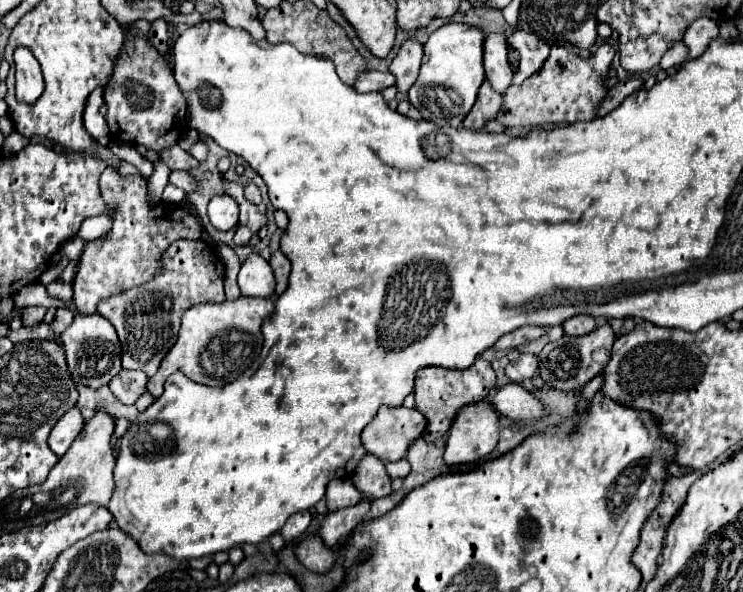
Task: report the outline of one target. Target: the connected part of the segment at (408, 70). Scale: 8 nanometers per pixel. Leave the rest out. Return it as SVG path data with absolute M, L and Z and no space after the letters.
M406 40L400 46L396 58L392 60L390 72L396 76L396 88L400 96L404 96L418 78L420 60L422 60L422 44L416 40Z

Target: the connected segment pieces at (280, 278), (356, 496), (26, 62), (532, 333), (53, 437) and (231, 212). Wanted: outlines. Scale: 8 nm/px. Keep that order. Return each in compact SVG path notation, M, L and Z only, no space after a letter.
M278 250L272 254L270 258L270 266L274 270L274 276L276 276L276 294L280 296L286 286L288 286L288 276L290 276L290 260Z
M334 478L326 488L326 514L340 508L354 506L362 500L362 494L354 488L350 478Z
M18 48L14 52L14 62L16 62L16 98L20 102L36 100L44 90L44 80L38 62L26 48Z
M526 326L526 328L518 328L506 336L502 336L492 348L494 350L510 350L510 348L520 348L524 346L526 342L534 340L534 338L540 338L542 334L546 334L544 328L534 328L534 326Z
M74 406L70 408L60 420L58 424L54 426L54 430L50 432L50 448L52 452L56 452L56 456L64 456L68 452L68 448L72 446L72 442L78 438L78 434L82 432L84 428L84 416L82 412Z
M226 194L214 196L208 204L208 216L216 230L232 230L238 224L238 204Z

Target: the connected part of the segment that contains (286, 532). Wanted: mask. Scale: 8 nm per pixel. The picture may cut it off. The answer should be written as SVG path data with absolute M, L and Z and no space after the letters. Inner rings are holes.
M302 510L302 512L292 514L292 516L286 520L286 524L282 526L282 530L280 530L282 538L284 538L286 542L292 542L292 540L300 538L300 536L307 531L311 520L312 514L308 512L308 510Z

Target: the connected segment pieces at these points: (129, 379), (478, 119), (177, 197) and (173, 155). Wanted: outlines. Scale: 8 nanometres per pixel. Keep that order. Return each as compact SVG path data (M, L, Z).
M122 370L110 382L110 390L122 404L134 404L146 392L148 378L138 370Z
M484 80L484 84L480 86L480 92L478 92L474 108L468 112L466 120L462 122L464 128L468 128L468 130L480 130L488 120L496 118L500 106L502 106L502 94L498 94L488 84L488 80Z
M168 184L168 186L164 188L162 200L166 200L166 202L172 202L172 204L180 204L180 202L184 200L184 196L186 196L186 192L184 192L184 190L180 190L180 188L176 188L176 186Z
M178 144L174 148L170 148L170 152L160 152L160 156L162 156L162 162L170 170L186 170L186 172L190 172L196 166L200 166L200 162L194 156L190 156L188 152L184 152Z

